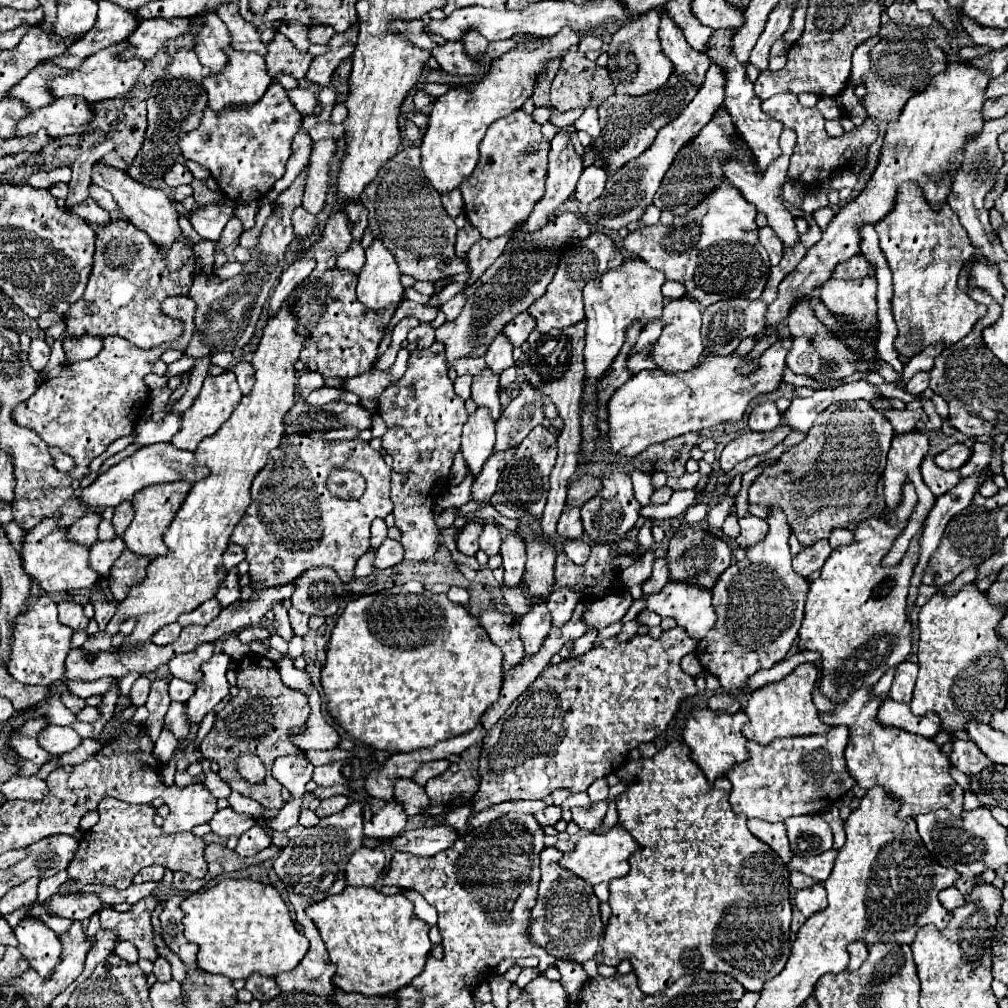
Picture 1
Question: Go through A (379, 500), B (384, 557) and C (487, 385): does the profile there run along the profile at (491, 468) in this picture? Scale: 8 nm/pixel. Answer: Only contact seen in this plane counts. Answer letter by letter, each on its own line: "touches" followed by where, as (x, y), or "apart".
A: apart
B: apart
C: apart

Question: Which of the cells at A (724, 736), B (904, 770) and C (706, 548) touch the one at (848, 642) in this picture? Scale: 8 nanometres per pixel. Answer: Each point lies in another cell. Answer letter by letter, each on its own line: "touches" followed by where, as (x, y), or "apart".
A: apart
B: touches (851, 694)
C: apart

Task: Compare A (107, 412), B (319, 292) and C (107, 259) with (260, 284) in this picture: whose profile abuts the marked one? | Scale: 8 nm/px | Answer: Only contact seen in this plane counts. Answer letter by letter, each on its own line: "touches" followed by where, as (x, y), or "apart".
A: touches (195, 303)
B: apart
C: touches (191, 284)

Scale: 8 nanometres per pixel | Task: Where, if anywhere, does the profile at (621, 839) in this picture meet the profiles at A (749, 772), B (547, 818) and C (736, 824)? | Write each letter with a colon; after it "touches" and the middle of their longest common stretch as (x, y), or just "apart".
A: apart
B: apart
C: touches (630, 854)

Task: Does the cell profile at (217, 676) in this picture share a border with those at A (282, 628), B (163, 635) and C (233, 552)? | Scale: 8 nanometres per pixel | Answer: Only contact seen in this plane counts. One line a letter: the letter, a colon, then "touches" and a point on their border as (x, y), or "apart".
A: apart
B: apart
C: apart

